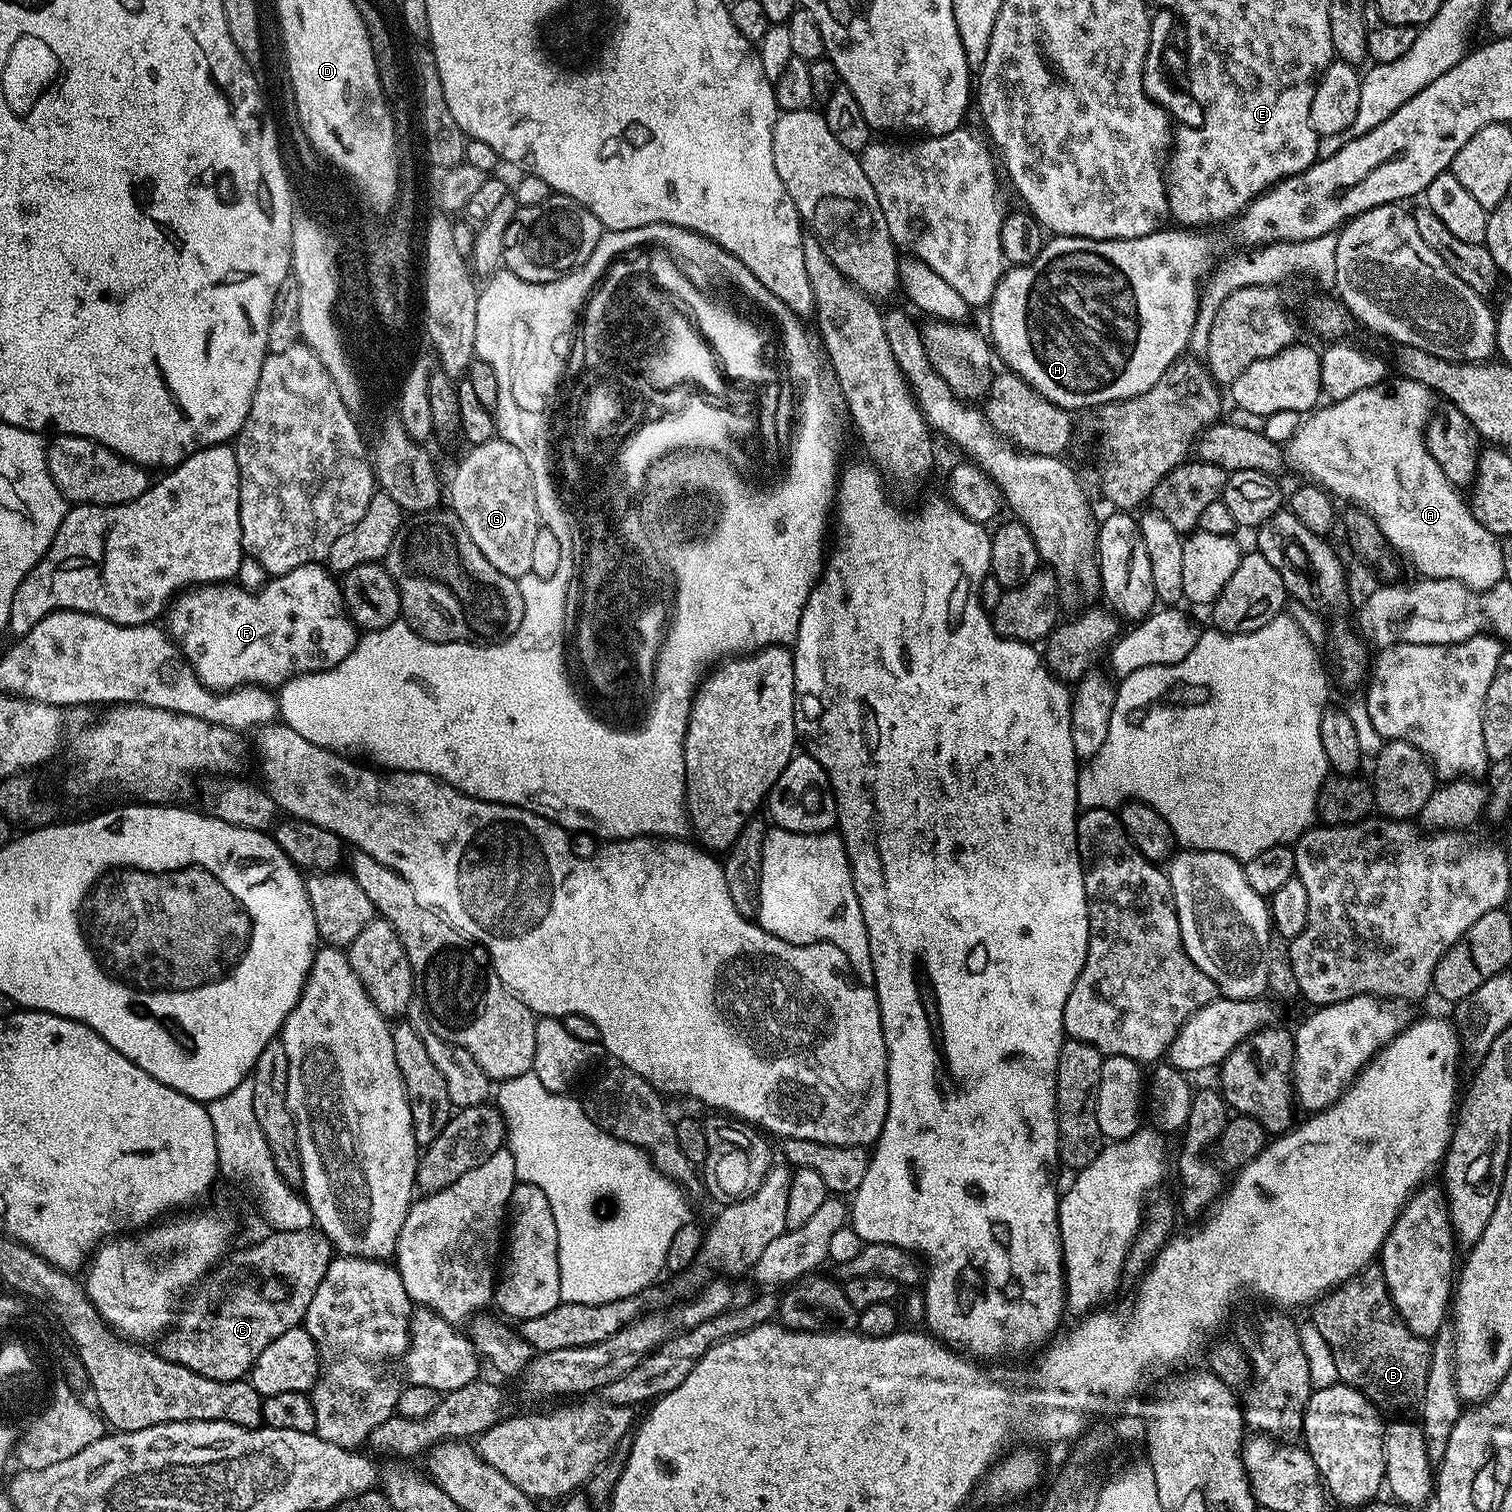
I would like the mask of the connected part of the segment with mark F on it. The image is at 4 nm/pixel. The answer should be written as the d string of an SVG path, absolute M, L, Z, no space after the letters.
M323 563L298 566L281 576L273 576L259 592L247 592L245 588L240 587L235 582L209 582L189 587L187 590L181 591L171 601L166 612L167 615L166 631L168 635L172 637L176 647L180 649L180 653L184 655L189 666L195 670L197 678L204 683L205 688L218 692L227 692L233 688L245 686L278 690L287 680L293 680L296 676L305 676L308 672L325 672L327 668L338 666L338 662L345 660L354 650L358 639L358 629L353 624L352 617L349 616L348 610L344 606L344 594L341 585L338 583L337 577Z

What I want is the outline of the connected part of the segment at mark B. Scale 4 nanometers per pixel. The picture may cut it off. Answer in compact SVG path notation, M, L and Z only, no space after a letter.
M1369 1266L1333 1288L1312 1310L1311 1323L1316 1324L1324 1344L1330 1346L1339 1383L1356 1388L1380 1410L1415 1409L1419 1405L1422 1390L1426 1390L1432 1346L1404 1324L1379 1267Z

